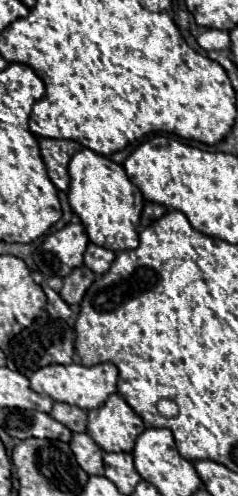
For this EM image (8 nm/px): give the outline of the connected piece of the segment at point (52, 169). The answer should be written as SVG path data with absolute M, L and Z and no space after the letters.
M40 139L40 153L42 153L42 159L46 163L48 175L50 175L52 183L60 191L68 191L68 187L70 187L68 161L80 149L82 149L82 145L76 143L76 141L66 141L66 139Z

